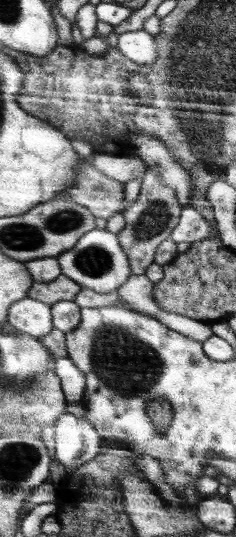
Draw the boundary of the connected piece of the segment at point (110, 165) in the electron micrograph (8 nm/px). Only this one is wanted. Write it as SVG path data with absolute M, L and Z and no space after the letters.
M94 152L92 164L102 174L116 181L122 181L124 184L137 177L142 180L148 168L138 155L121 153Z

